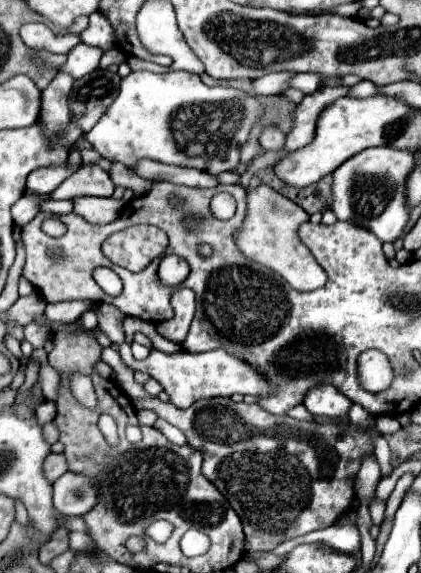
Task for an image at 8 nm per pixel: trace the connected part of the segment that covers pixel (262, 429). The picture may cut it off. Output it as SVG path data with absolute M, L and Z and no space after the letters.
M158 398L134 400L136 408L154 410L160 418L168 420L180 428L192 448L202 452L204 464L202 474L228 498L230 506L236 510L244 526L244 546L246 554L270 552L280 542L304 536L312 530L332 526L338 516L354 506L354 490L350 478L358 472L362 456L374 450L370 436L378 430L370 428L352 428L334 422L298 422L290 416L276 416L262 410L258 404L232 402L230 398L210 398L198 400L190 408L180 410Z

